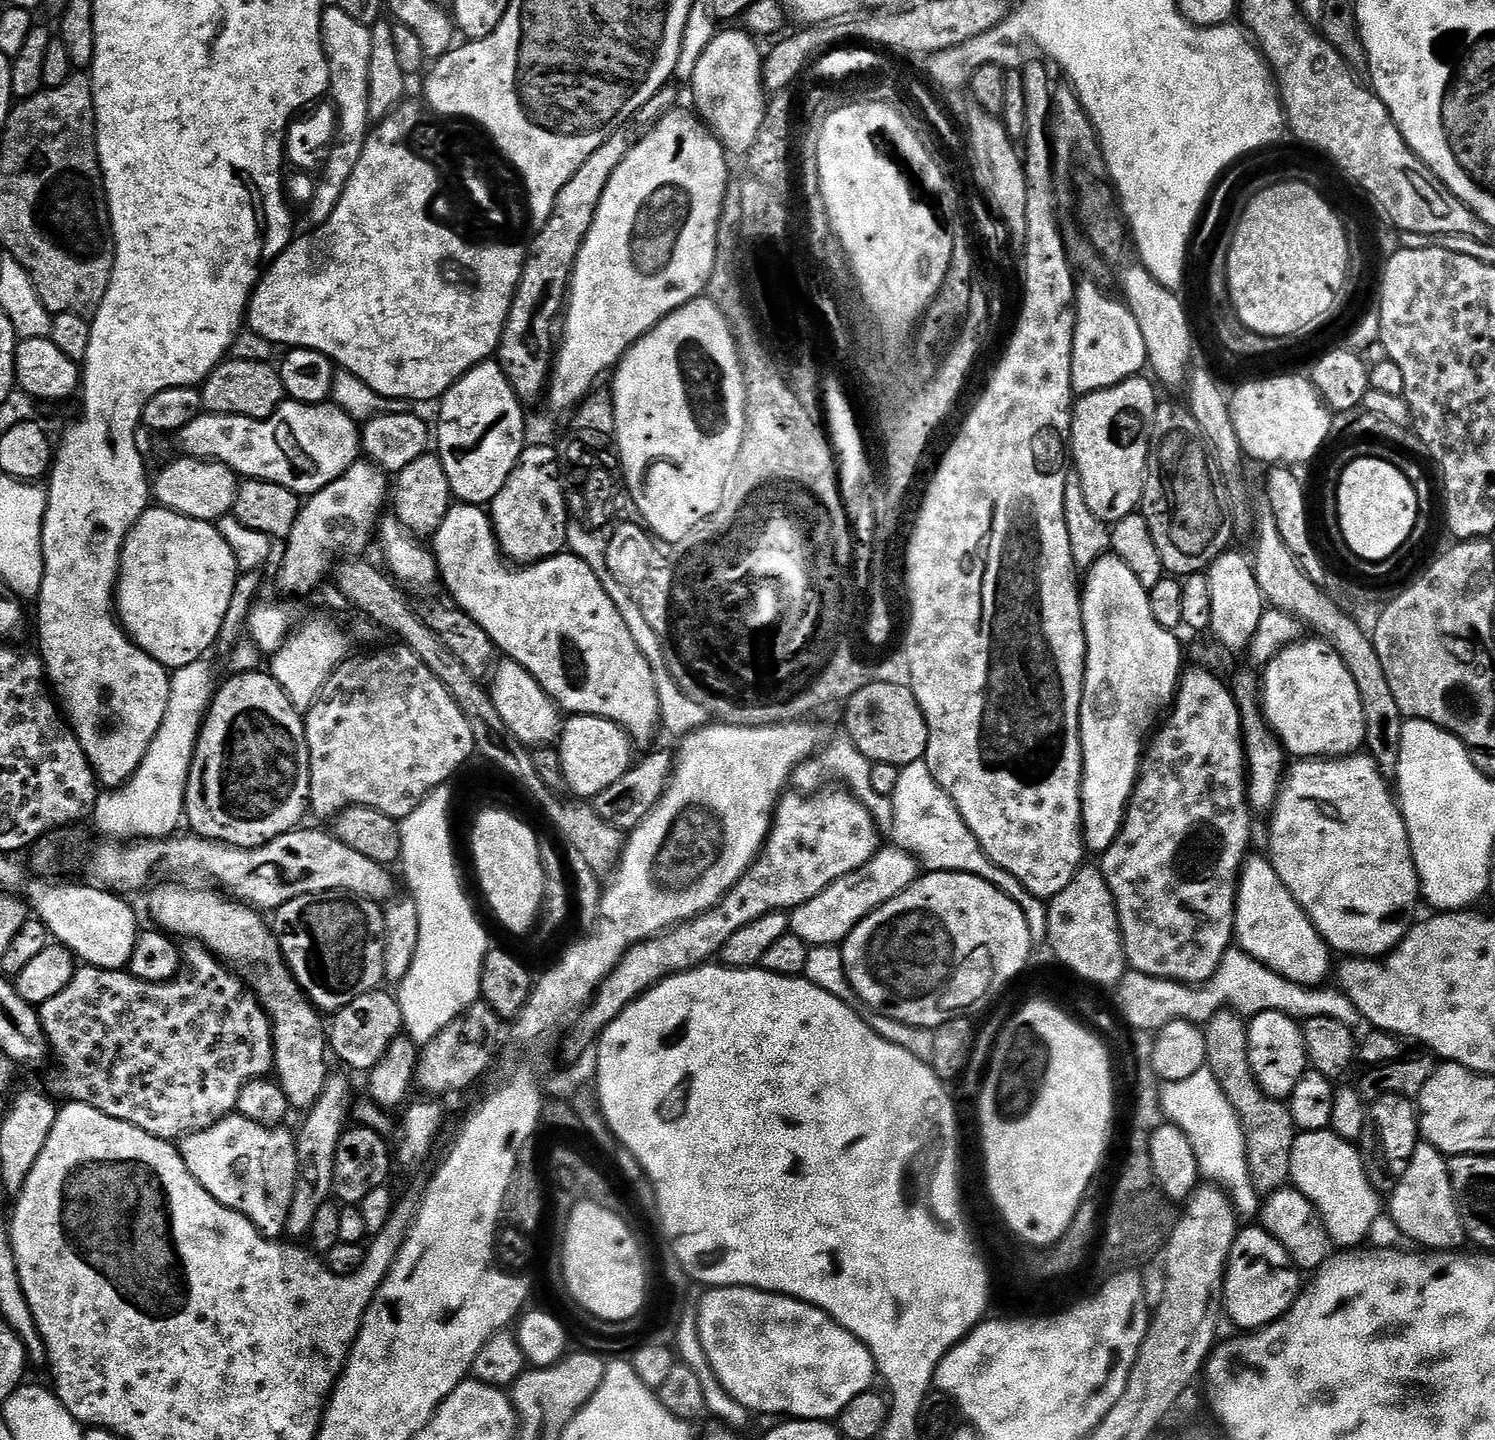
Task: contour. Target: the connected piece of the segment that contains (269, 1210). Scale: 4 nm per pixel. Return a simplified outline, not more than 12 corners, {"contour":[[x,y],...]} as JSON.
{"contour":[[233,1114],[178,1144],[190,1174],[269,1238],[300,1180],[286,1128]]}

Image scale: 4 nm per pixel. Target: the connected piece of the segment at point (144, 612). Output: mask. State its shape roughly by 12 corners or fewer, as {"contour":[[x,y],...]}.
{"contour":[[150,506],[116,606],[169,670],[219,641],[238,577],[215,523]]}

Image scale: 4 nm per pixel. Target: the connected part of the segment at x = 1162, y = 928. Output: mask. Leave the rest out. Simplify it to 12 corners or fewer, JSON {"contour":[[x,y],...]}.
{"contour":[[1192,666],[1102,853],[1127,967],[1197,986],[1249,855],[1240,707]]}

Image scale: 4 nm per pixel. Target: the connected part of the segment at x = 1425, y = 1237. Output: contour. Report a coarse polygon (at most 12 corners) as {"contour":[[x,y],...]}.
{"contour":[[1417,1143],[1390,1193],[1392,1220],[1428,1250],[1466,1233],[1448,1160]]}

